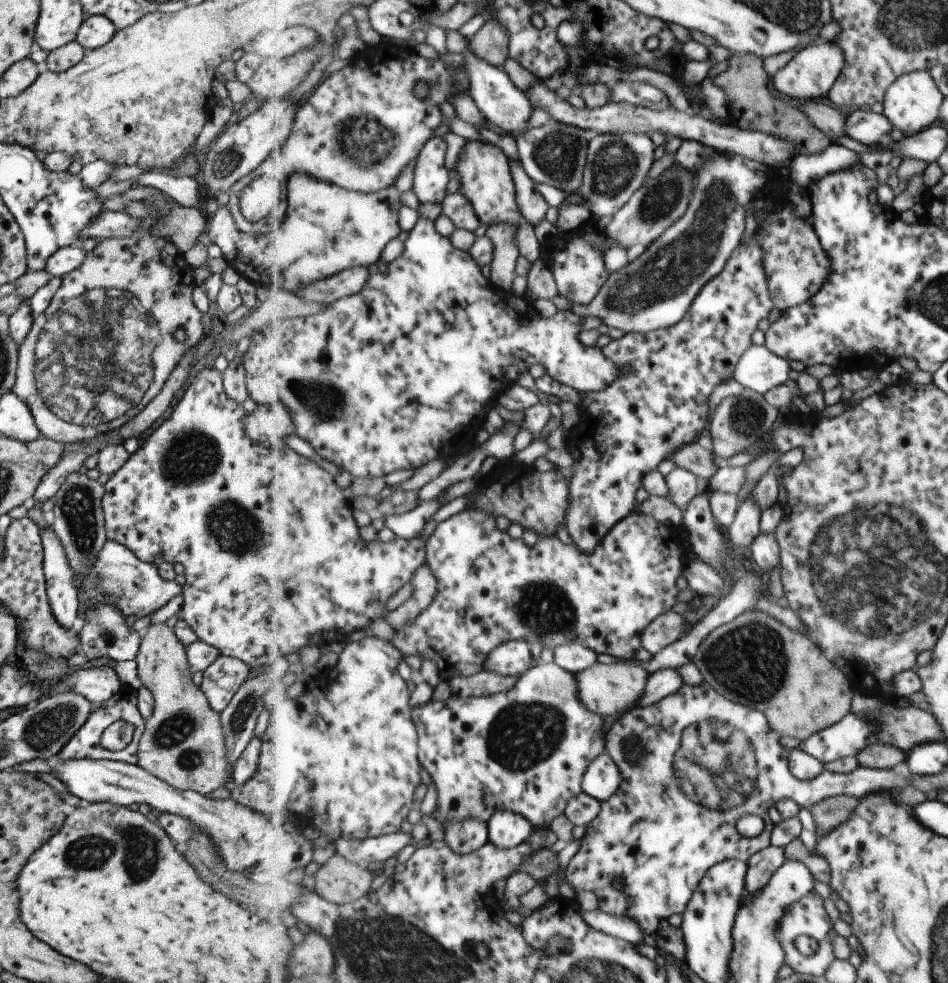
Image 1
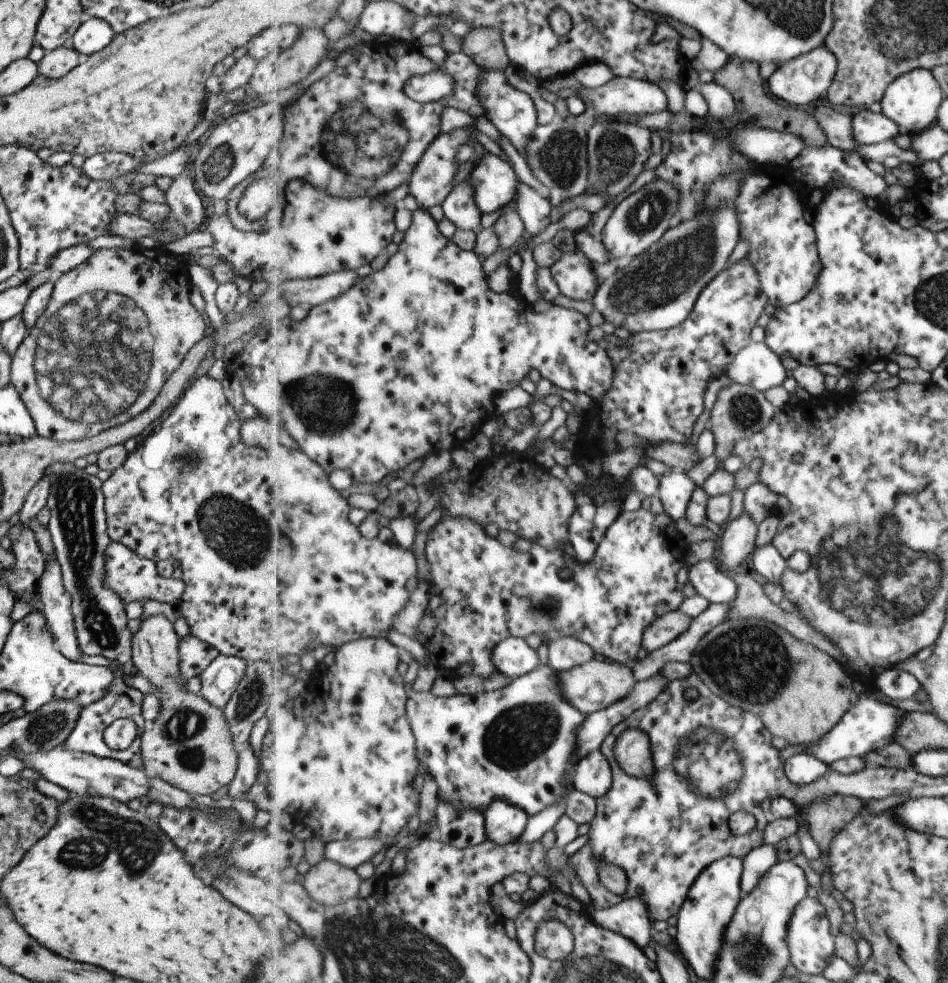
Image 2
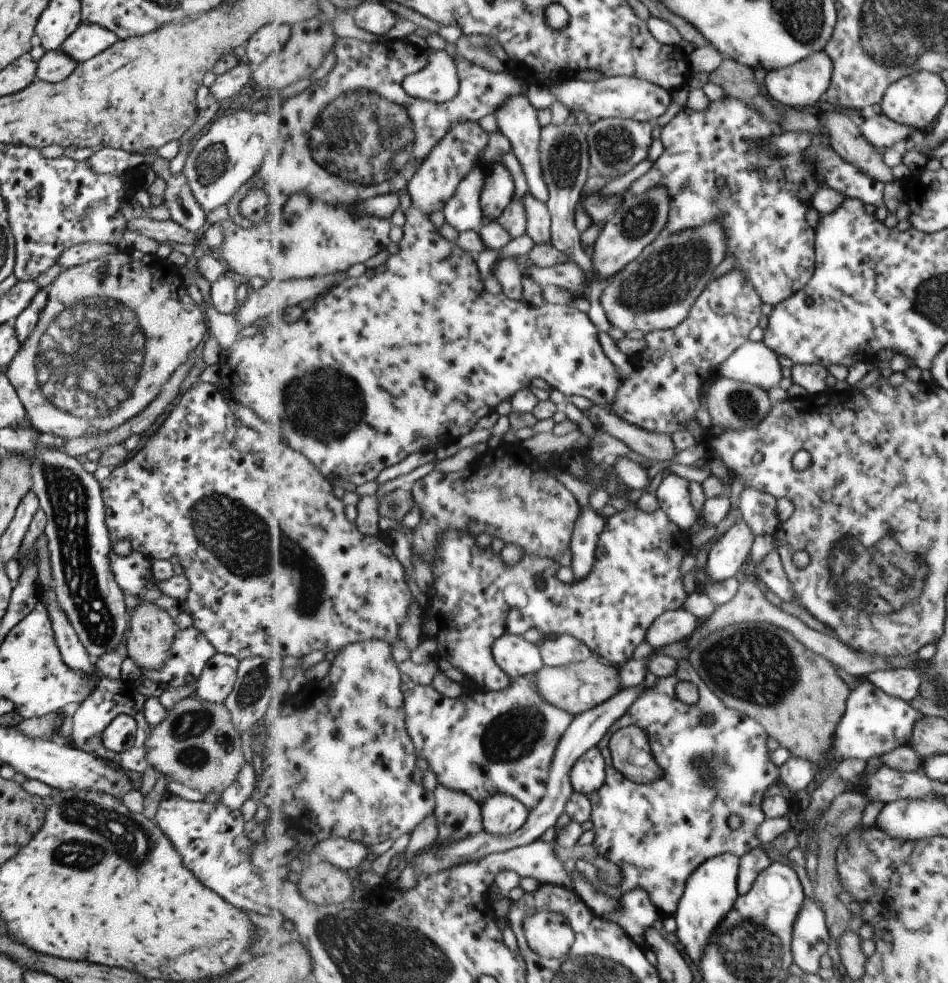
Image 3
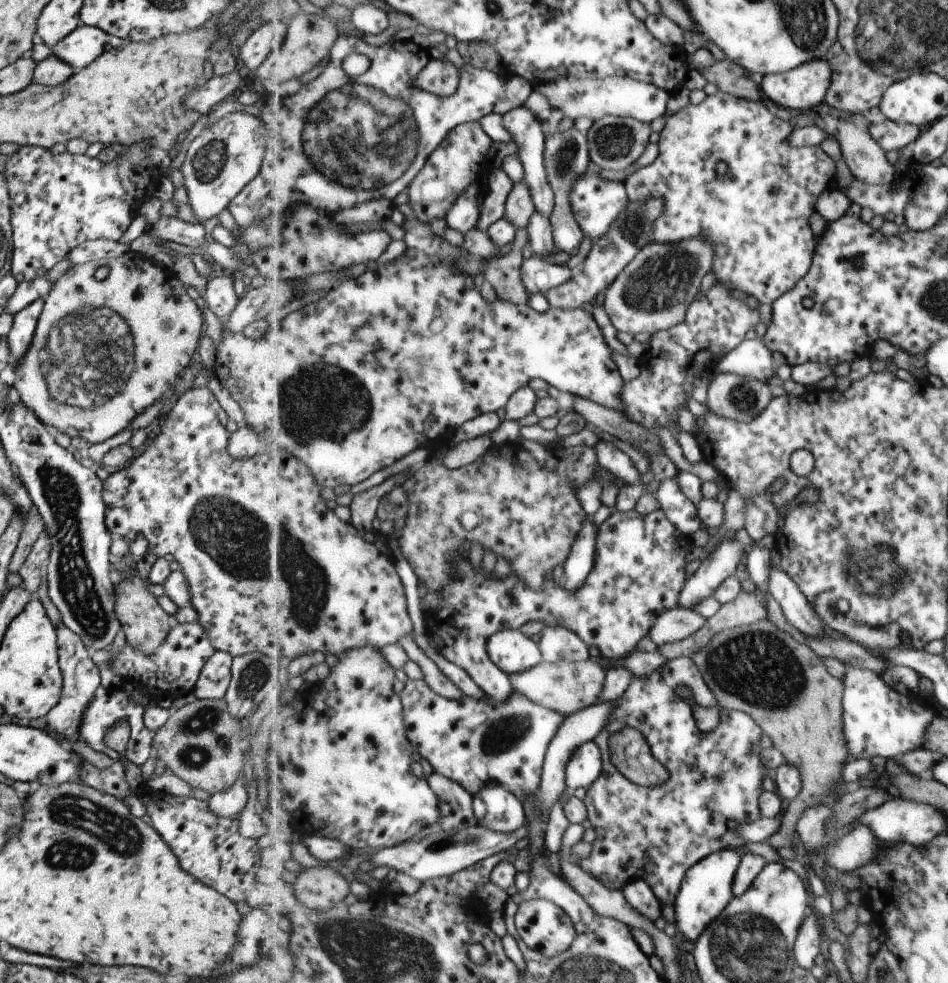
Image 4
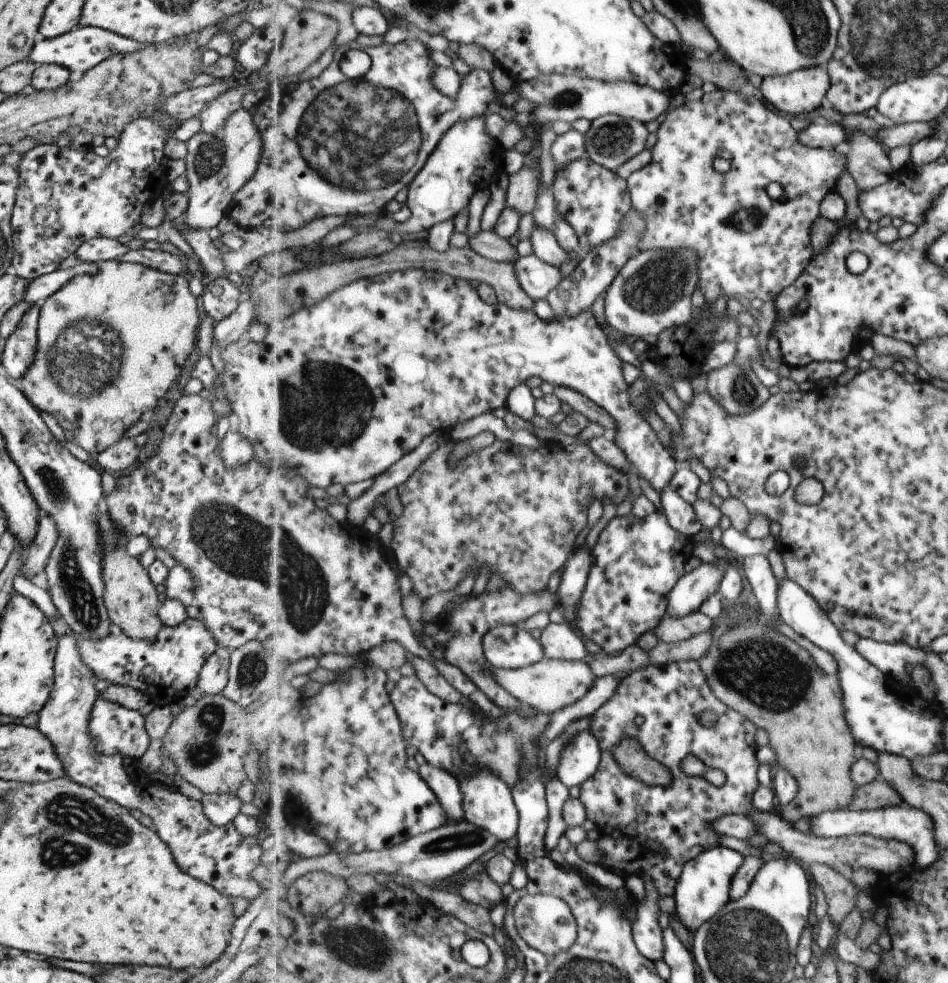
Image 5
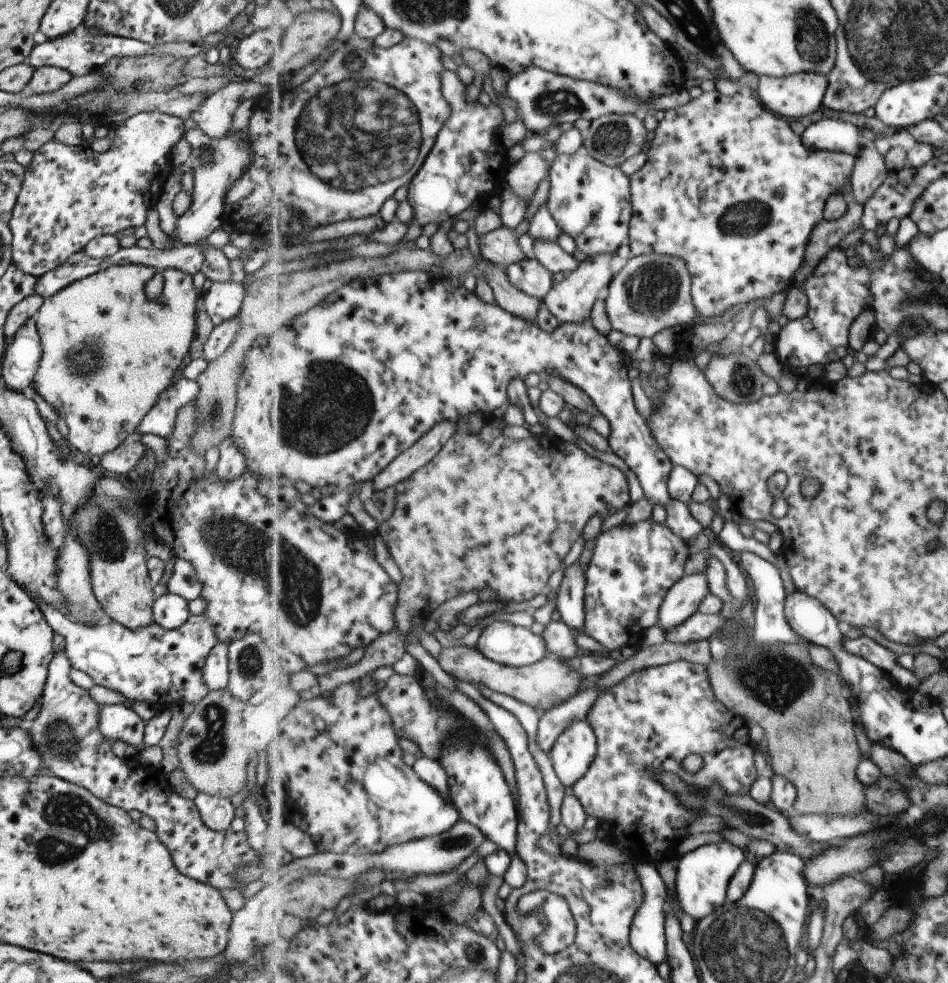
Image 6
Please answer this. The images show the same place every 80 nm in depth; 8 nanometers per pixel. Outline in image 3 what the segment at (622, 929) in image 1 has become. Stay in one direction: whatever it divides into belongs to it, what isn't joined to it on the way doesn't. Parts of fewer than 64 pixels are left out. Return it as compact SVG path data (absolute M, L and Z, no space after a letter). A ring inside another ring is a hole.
M633 888L620 899L619 908L611 914L605 914L610 922L621 924L627 932L641 946L646 946L645 932L661 921L664 915L651 902L651 896L645 888Z

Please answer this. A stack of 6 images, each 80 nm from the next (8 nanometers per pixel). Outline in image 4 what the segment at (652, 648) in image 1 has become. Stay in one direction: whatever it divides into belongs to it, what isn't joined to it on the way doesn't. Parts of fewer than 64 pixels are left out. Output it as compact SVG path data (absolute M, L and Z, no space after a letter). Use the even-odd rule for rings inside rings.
M687 608L672 609L655 622L655 631L651 634L651 638L658 648L677 643L698 633L707 621L708 619L698 611L687 610Z

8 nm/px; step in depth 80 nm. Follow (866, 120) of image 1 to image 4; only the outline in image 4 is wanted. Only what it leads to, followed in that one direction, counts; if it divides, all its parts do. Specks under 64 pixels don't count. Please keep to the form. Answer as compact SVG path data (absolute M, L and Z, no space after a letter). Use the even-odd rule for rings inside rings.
M885 119L879 124L870 124L868 132L885 151L891 151L901 150L907 144L917 141L923 133L923 128Z

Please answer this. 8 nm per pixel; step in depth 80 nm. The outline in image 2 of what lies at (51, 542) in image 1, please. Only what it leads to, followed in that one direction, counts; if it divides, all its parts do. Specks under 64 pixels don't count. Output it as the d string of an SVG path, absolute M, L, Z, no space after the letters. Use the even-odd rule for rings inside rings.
M56 558L46 560L40 579L40 613L58 651L70 661L79 659L81 653L75 640L70 609L70 596L62 583L62 574Z

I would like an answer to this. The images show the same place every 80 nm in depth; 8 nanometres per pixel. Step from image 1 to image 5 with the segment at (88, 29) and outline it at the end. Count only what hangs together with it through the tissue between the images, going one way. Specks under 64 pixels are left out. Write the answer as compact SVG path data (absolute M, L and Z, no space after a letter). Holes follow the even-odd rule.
M81 27L71 29L69 32L60 34L57 38L43 39L34 43L27 58L36 66L42 64L56 64L68 71L85 73L95 63L110 54L132 53L143 45L131 39L113 34L112 32L97 27Z

